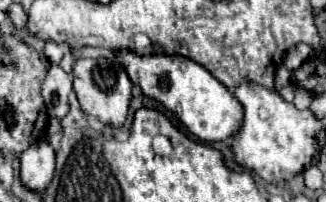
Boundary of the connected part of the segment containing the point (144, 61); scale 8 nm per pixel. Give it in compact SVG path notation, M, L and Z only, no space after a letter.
M120 51L118 61L124 65L132 83L140 85L142 93L160 101L166 109L178 115L178 119L186 125L202 141L226 141L234 137L244 119L244 107L240 107L238 99L204 67L192 63L190 59L168 57L168 55L150 55L138 57L130 51Z

